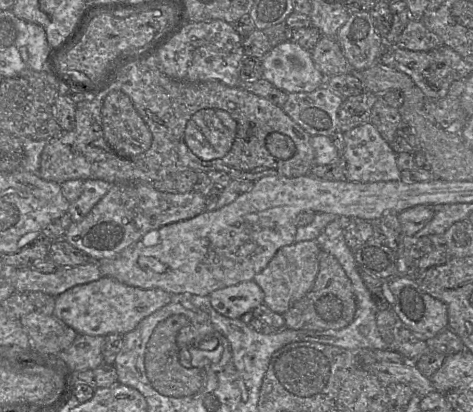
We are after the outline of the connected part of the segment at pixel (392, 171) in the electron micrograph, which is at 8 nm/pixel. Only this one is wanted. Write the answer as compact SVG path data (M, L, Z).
M371 122L344 132L344 136L346 148L342 157L346 162L347 181L370 183L400 180L402 170L397 165L397 154Z

